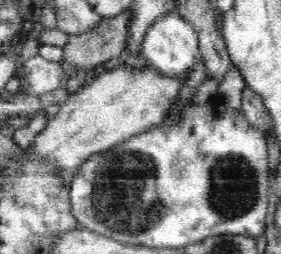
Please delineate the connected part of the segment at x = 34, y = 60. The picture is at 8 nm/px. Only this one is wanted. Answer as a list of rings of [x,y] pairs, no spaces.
[[[39,54],[31,57],[25,63],[23,73],[18,76],[20,81],[19,93],[38,96],[61,88],[67,81],[63,76],[61,65],[61,62],[47,61]]]

